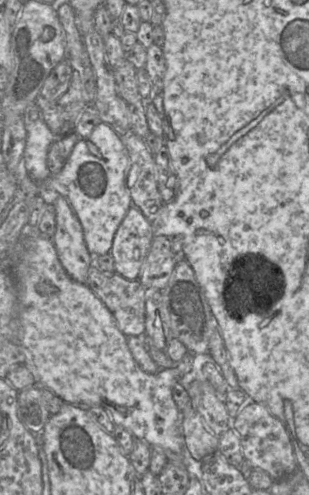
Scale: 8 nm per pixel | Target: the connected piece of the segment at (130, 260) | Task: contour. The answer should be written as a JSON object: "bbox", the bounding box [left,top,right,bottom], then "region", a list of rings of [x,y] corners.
{"bbox":[110,205,153,280],"region":[[[132,205],[114,235],[110,250],[114,271],[129,280],[139,279],[153,237],[152,223],[139,208]]]}

